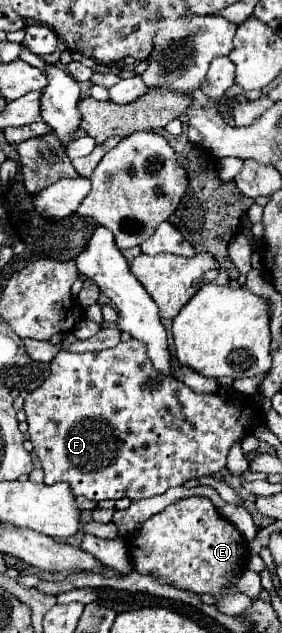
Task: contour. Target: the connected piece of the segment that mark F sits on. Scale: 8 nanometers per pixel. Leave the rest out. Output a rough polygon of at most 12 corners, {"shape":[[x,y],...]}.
{"shape":[[137,338],[59,352],[25,398],[45,484],[143,500],[263,422]]}

